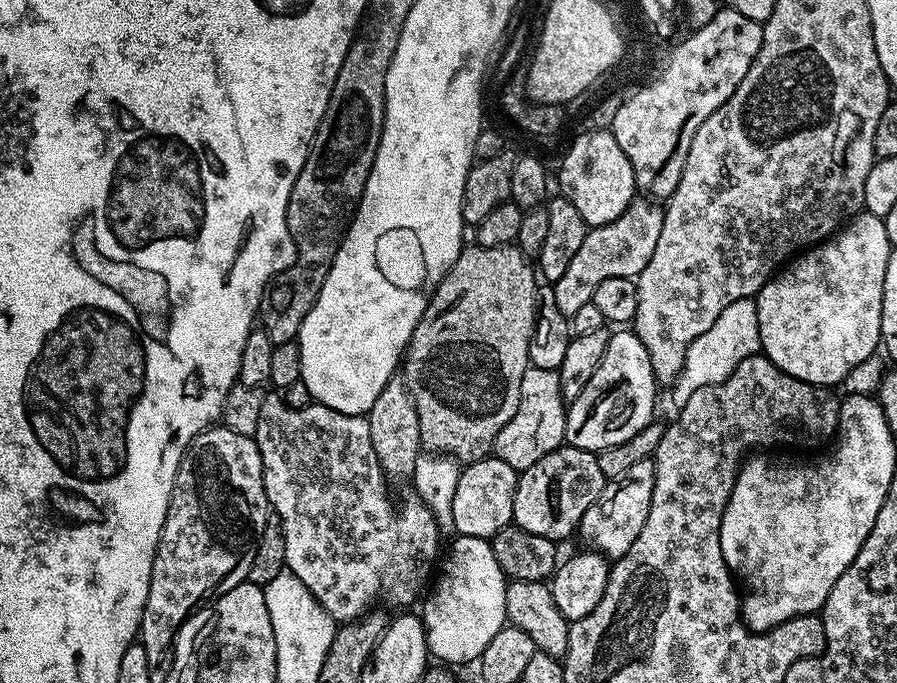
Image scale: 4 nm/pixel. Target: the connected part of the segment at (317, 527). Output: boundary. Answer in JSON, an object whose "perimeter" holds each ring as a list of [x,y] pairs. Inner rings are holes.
{"perimeter":[[[268,394],[265,395],[262,402],[258,430],[254,439],[264,463],[264,485],[268,495],[268,503],[271,511],[280,519],[280,525],[286,538],[284,563],[287,571],[302,578],[302,586],[306,586],[306,590],[310,590],[310,594],[314,594],[314,598],[318,598],[318,602],[324,607],[326,614],[330,614],[332,619],[337,622],[351,622],[359,620],[361,616],[365,615],[375,605],[372,603],[379,596],[388,604],[412,604],[416,599],[418,599],[417,601],[421,599],[422,593],[429,587],[428,575],[431,574],[432,563],[436,560],[436,547],[440,544],[442,529],[436,523],[431,510],[418,498],[411,498],[412,500],[405,502],[404,513],[401,516],[396,513],[396,508],[392,505],[391,498],[388,497],[390,484],[380,469],[378,454],[374,454],[374,442],[370,442],[370,426],[364,416],[347,416],[344,412],[327,408],[325,404],[315,402],[305,408],[292,408],[285,402],[283,395]]]}

